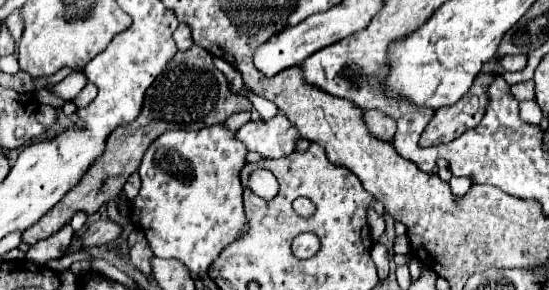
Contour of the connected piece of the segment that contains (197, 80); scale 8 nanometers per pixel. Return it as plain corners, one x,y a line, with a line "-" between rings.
193,44
187,52
177,52
171,58
171,62
167,64
167,68
159,74
159,80
155,78
155,82
147,90
139,118
113,130
113,134
107,138
105,154
87,170
87,174
81,178
81,182
75,188
71,188
71,194
67,194
67,198
63,198
63,202
59,202
59,206
53,206
35,226
31,226
31,230
23,232
23,240
33,246
35,242
55,234
61,226
71,222
71,218
77,210
93,214
103,204
117,198
123,184
127,182
129,174
133,174
139,168
145,150
163,132
167,132
167,130
199,130
203,126
221,124
231,114
243,112
243,110
253,110
251,100
241,94
233,94
229,90
225,76
213,66
211,54
207,50

